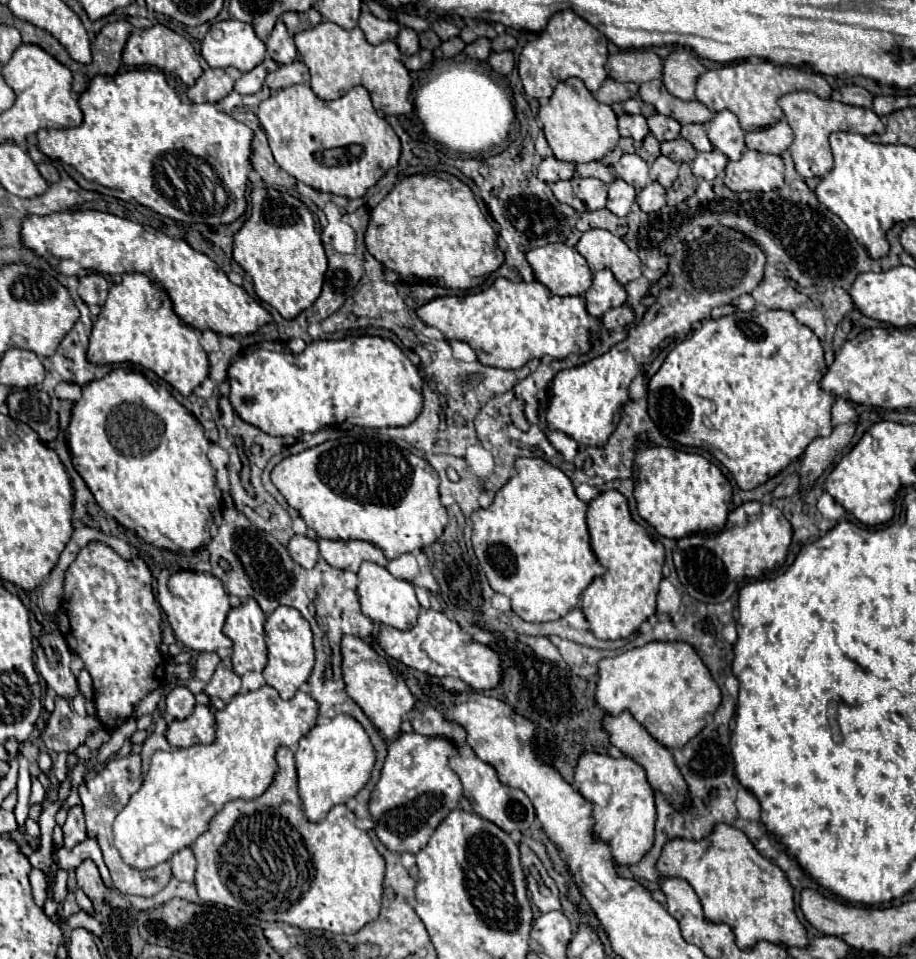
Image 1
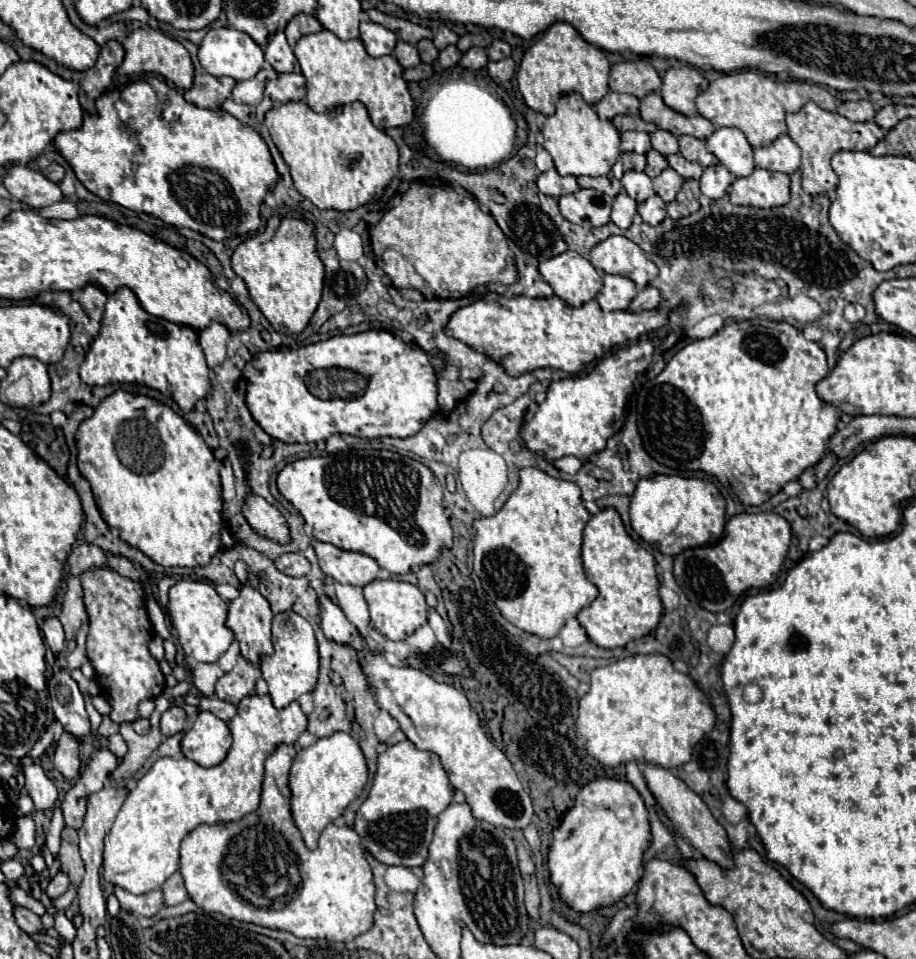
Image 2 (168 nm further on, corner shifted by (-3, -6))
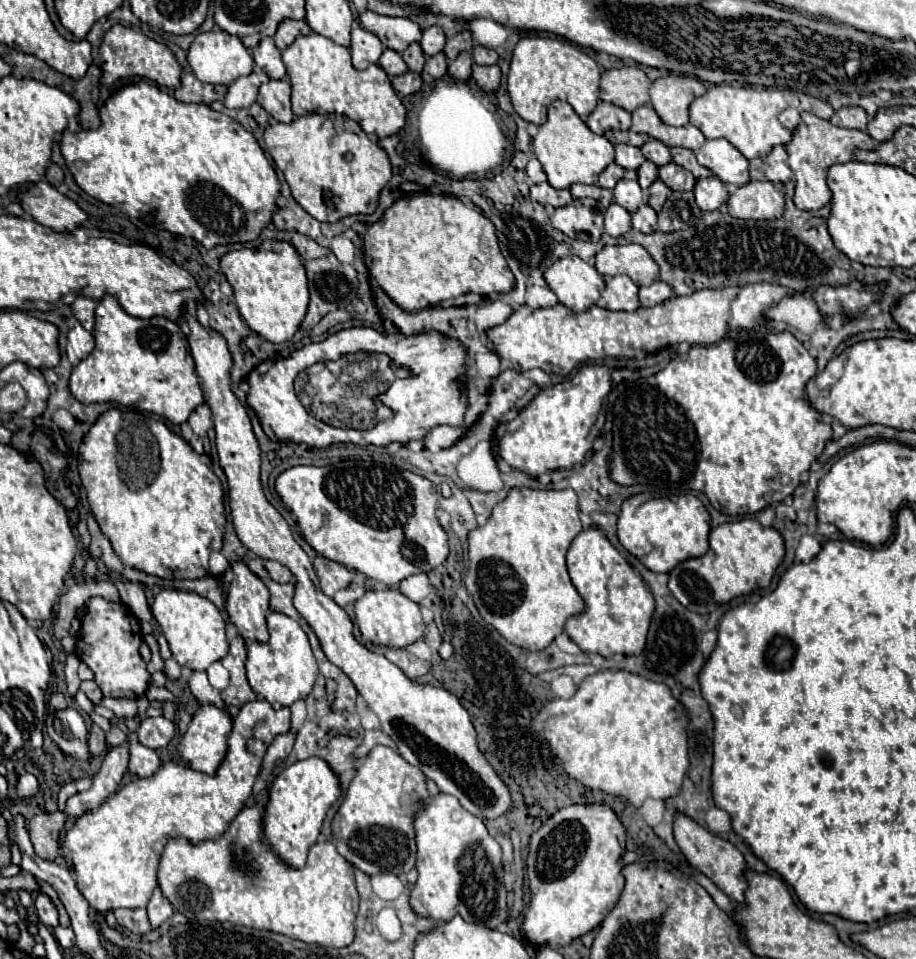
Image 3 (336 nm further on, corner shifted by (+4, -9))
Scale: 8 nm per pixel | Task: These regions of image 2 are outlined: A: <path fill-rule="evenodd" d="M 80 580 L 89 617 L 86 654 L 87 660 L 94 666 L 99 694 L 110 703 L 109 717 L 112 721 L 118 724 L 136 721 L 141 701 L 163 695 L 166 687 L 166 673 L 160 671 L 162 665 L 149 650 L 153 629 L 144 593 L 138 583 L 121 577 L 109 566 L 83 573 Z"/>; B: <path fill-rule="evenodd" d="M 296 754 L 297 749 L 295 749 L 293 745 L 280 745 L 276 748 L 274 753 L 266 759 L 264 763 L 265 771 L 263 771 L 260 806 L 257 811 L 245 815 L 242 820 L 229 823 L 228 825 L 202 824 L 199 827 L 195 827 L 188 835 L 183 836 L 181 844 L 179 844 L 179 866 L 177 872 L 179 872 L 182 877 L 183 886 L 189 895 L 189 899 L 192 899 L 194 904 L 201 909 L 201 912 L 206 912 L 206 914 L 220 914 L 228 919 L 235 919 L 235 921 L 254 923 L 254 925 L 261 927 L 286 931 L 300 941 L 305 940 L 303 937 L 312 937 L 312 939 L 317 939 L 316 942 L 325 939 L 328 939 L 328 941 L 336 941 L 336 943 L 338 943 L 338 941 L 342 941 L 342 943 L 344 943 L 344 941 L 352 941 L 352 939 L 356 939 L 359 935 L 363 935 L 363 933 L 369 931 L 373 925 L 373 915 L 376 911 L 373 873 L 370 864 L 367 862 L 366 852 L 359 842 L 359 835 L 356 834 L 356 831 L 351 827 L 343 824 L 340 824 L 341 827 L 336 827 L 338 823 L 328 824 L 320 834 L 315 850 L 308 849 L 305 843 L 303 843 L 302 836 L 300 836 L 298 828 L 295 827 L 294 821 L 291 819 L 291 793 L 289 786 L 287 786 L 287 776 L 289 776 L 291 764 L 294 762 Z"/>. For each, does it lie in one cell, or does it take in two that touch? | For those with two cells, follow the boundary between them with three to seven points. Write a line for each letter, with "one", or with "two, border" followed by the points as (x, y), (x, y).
A: one
B: one

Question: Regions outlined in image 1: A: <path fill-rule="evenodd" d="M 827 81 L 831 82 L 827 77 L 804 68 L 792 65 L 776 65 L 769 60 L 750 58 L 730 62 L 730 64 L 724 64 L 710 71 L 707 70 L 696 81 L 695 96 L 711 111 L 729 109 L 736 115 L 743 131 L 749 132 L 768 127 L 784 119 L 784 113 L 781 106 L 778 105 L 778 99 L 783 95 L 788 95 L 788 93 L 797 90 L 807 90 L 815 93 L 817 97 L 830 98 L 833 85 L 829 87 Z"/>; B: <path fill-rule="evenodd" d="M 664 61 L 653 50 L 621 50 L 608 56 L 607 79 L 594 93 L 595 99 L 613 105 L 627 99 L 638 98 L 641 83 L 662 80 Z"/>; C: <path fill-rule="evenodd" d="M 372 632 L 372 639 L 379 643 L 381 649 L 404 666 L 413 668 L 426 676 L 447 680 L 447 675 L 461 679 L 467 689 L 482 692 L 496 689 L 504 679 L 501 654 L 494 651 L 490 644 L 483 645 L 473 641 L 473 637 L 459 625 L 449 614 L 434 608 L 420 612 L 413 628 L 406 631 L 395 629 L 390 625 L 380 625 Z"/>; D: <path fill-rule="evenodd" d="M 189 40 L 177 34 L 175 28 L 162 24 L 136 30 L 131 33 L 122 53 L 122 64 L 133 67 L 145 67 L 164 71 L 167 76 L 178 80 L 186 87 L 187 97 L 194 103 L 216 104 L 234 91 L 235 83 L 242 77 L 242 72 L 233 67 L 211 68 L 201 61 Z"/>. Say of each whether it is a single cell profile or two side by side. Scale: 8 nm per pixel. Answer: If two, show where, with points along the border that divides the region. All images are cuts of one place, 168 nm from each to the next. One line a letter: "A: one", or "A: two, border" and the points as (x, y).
A: one
B: two, border (607, 76), (621, 82), (635, 82), (639, 86)
C: one
D: two, border (204, 67), (198, 79), (186, 87)

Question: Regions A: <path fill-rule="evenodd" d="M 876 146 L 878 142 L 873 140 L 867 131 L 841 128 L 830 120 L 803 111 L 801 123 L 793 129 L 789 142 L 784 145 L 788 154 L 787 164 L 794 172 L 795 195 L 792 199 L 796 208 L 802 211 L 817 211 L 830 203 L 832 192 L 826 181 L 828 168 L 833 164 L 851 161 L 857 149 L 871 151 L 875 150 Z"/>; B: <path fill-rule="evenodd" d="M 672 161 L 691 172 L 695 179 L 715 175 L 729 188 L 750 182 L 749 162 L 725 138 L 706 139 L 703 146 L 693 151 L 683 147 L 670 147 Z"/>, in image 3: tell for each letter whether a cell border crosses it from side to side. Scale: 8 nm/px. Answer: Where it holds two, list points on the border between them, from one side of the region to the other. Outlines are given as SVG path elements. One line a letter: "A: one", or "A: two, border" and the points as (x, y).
A: one
B: two, border (694, 151), (696, 159), (712, 174)

